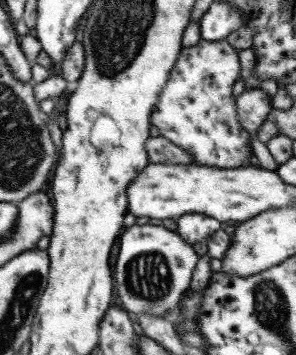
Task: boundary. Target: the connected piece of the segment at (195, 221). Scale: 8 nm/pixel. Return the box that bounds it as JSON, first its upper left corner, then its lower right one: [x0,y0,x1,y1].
[175,214,220,246]

